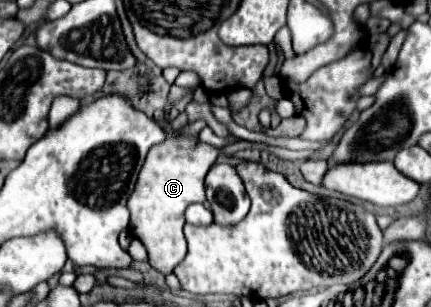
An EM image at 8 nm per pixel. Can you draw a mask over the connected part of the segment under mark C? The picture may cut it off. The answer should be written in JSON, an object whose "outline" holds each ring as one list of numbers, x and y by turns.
{"outline":[[174,132,168,134,166,142,152,146,146,156,144,168,140,170,136,190,128,200,130,208,130,230,148,250,148,262,152,268,162,274,172,274,172,270,186,256,186,238,184,238,184,210,194,202,204,202,204,178,210,166,216,162,218,154,232,155,239,150,252,148,267,150,283,160,296,161,301,159,300,152,286,148,270,146,258,142,240,140,223,148,210,144,200,144,194,136,174,138]]}

